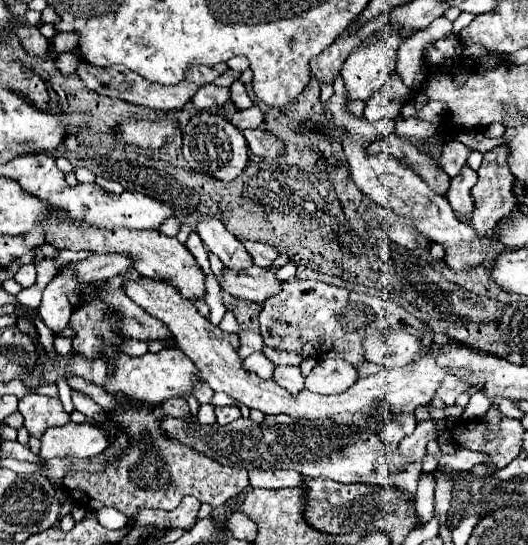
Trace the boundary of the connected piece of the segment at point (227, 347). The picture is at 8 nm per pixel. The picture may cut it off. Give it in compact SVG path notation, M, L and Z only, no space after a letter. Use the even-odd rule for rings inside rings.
M151 277L139 279L125 279L123 291L131 297L139 307L147 309L153 317L159 317L169 331L175 335L179 349L193 361L199 363L199 377L205 379L213 387L213 391L227 391L229 397L235 397L239 403L247 405L249 409L265 411L267 415L285 413L293 419L331 419L339 425L355 425L359 429L371 429L371 433L381 433L391 419L397 419L405 433L411 435L417 427L415 409L425 405L433 399L439 383L447 375L443 367L437 365L435 359L423 357L417 365L399 367L399 369L383 369L375 375L357 379L357 383L341 395L315 395L307 389L301 389L299 395L287 393L279 387L273 379L265 381L259 379L255 373L249 373L241 367L241 357L235 353L239 347L239 337L233 333L223 333L219 327L209 325L205 317L201 317L193 303L189 303L173 285L165 281L151 281ZM247 397L247 399L245 399Z

